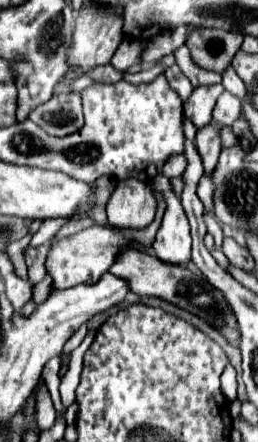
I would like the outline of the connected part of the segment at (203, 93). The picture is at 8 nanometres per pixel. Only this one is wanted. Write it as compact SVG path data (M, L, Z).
M202 85L192 91L192 95L184 101L184 117L190 119L198 129L208 125L212 119L212 109L216 99L224 91L222 85Z

